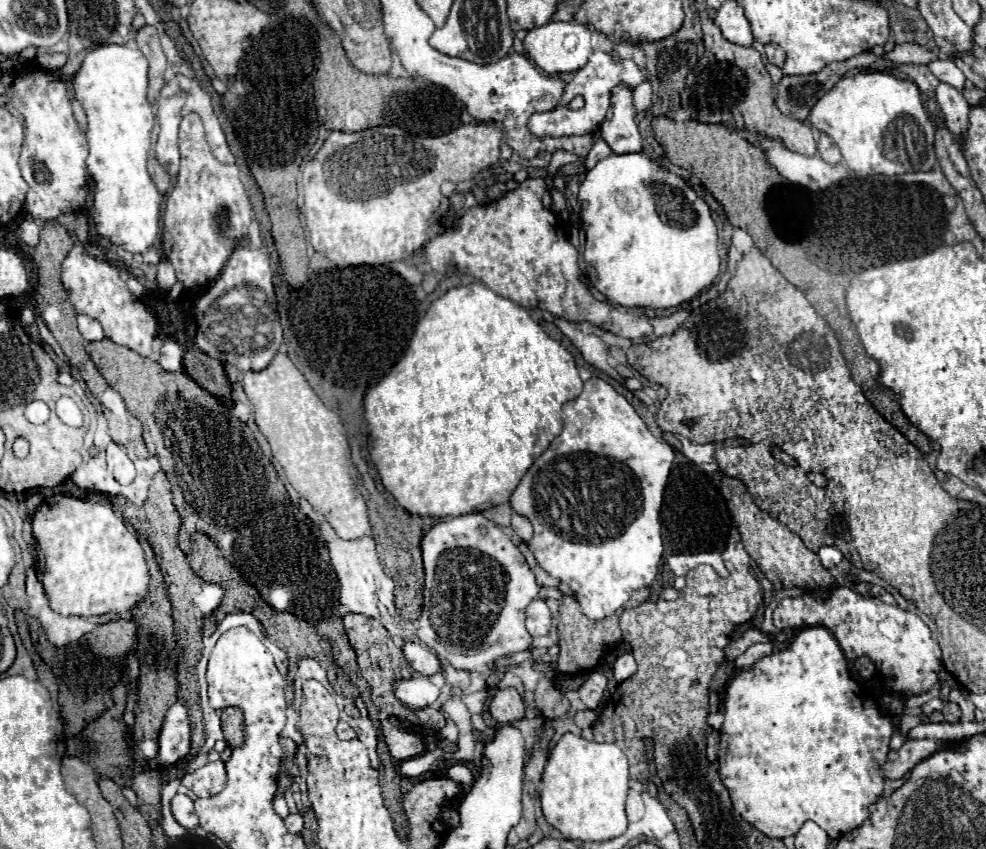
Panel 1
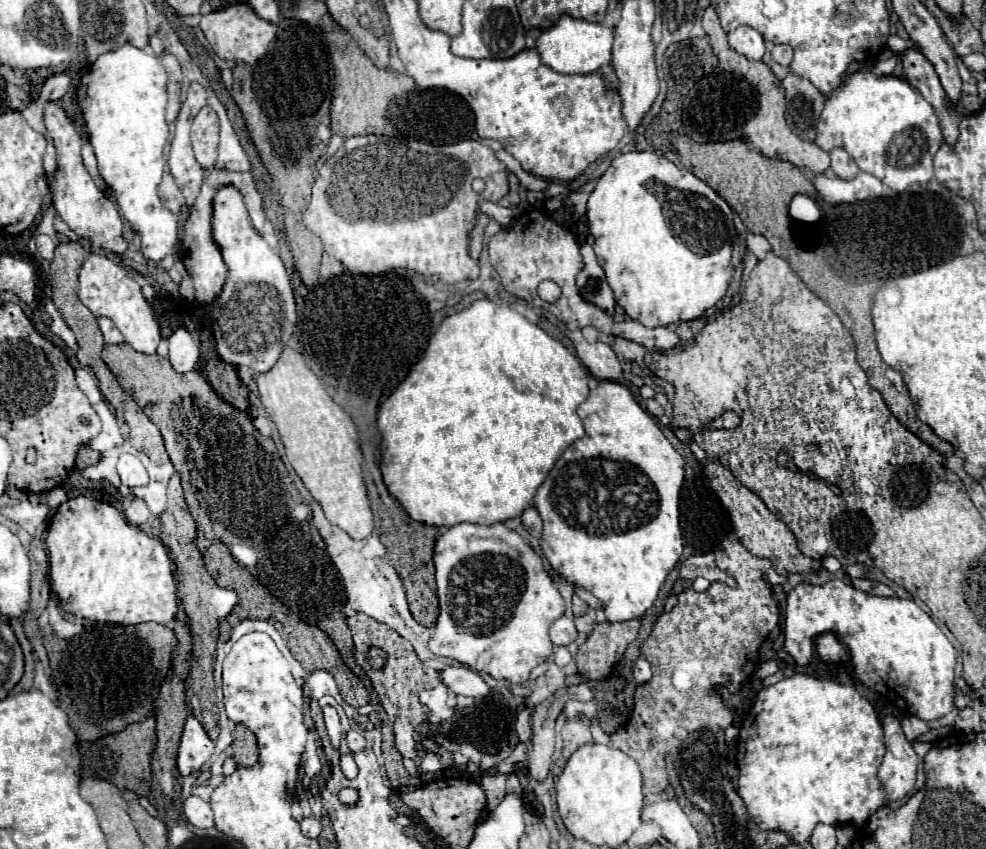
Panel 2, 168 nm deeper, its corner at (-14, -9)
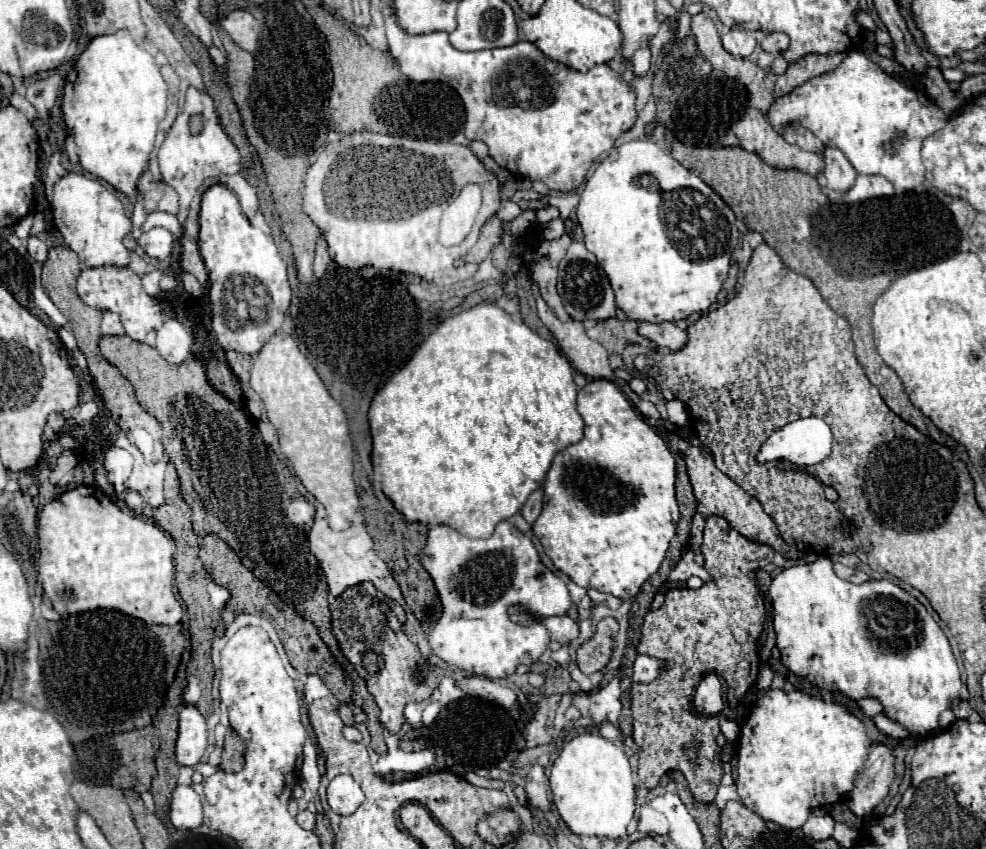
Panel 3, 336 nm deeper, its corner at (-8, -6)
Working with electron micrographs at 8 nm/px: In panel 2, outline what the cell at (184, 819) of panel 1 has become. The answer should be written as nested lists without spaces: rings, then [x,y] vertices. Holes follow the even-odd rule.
[[[188,796],[182,804],[182,816],[194,826],[194,828],[212,828],[214,818],[212,818],[212,808],[208,802],[204,802],[198,796]]]

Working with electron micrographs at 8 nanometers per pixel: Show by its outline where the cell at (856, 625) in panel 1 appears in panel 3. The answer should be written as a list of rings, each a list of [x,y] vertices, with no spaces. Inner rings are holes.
[[[820,557],[816,559],[814,563],[808,563],[808,565],[802,565],[802,567],[790,567],[790,569],[784,569],[780,571],[774,579],[772,579],[772,585],[770,585],[770,597],[772,597],[772,609],[774,609],[774,631],[776,631],[776,647],[780,649],[782,653],[782,663],[796,675],[808,679],[810,683],[816,683],[818,687],[824,687],[824,689],[830,689],[830,691],[840,691],[852,699],[864,699],[864,697],[874,697],[878,701],[882,701],[884,705],[884,713],[898,721],[902,727],[906,727],[908,731],[916,733],[916,735],[924,735],[924,733],[930,733],[930,731],[936,731],[938,729],[938,715],[948,709],[952,705],[954,699],[958,699],[958,693],[960,693],[960,687],[962,687],[962,681],[960,681],[960,671],[958,671],[958,665],[956,665],[956,657],[950,649],[950,643],[944,635],[944,631],[938,627],[938,623],[932,619],[932,615],[926,611],[926,607],[922,603],[918,603],[912,595],[908,595],[904,589],[900,589],[898,585],[894,585],[892,581],[866,581],[866,583],[860,583],[860,585],[854,585],[850,581],[844,581],[840,577],[836,577],[834,569],[832,569],[832,561],[828,557]],[[886,635],[916,635],[914,643],[906,645],[904,649],[896,647],[898,643]]]

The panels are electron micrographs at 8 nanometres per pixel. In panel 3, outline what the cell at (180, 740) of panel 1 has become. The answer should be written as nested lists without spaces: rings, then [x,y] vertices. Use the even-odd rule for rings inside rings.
[[[186,705],[180,711],[180,731],[178,731],[178,741],[176,741],[178,765],[188,765],[188,767],[198,765],[206,747],[208,747],[206,721],[198,713],[196,707]]]

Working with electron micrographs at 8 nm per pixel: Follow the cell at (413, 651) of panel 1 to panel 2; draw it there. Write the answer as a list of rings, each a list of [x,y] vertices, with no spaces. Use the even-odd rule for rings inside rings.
[[[448,666],[440,672],[442,684],[446,684],[454,694],[486,698],[492,696],[492,688],[482,680],[482,676],[466,666]]]

